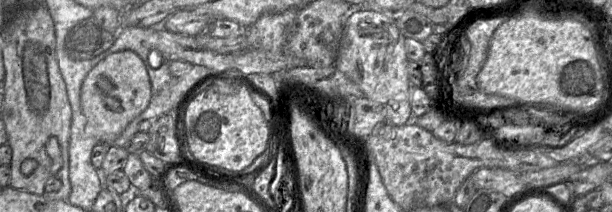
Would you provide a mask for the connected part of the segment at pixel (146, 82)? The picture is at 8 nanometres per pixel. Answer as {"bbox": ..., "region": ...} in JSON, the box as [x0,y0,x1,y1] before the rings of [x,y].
{"bbox":[80,50,152,144],"region":[[[131,50],[108,55],[85,77],[80,98],[82,112],[95,129],[98,143],[114,144],[128,124],[145,111],[151,101],[152,86],[143,60]]]}

